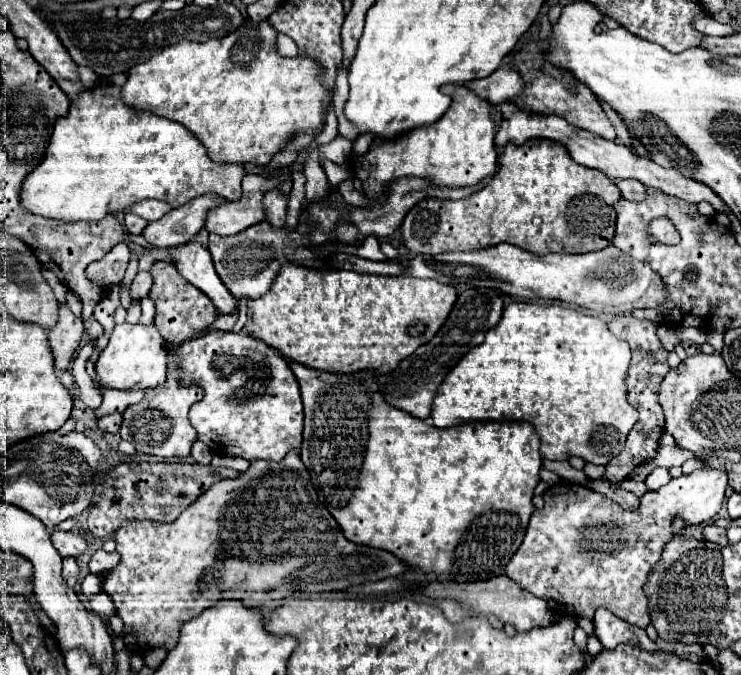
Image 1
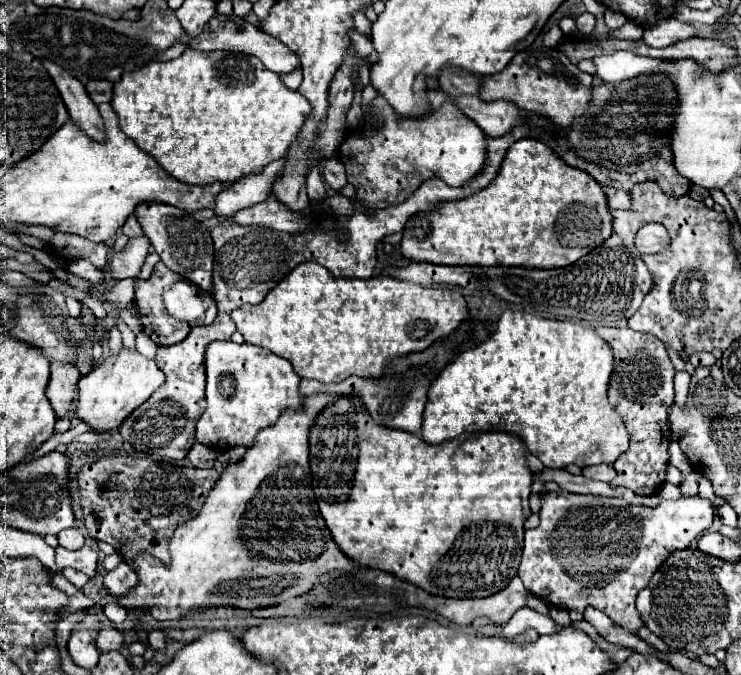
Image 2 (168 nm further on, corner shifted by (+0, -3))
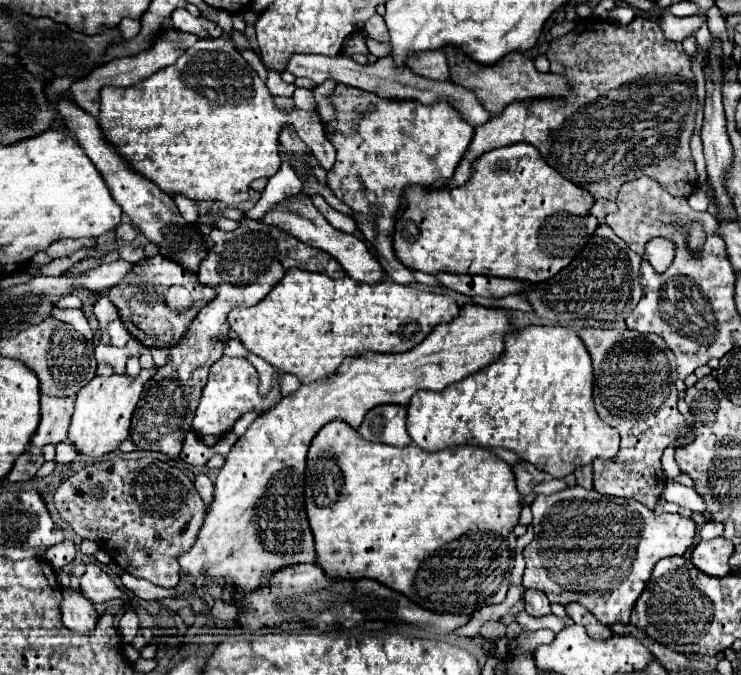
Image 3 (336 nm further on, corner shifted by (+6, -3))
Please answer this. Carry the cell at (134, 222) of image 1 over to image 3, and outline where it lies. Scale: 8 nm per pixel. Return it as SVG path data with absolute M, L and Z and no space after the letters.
M125 221L125 223L121 223L121 225L115 229L115 233L117 233L117 239L119 239L119 241L131 243L131 241L135 239L135 235L137 235L137 229L135 229L129 221Z

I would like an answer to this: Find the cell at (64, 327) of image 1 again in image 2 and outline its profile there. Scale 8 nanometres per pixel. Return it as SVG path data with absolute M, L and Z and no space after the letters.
M51 363L51 379L47 385L47 399L51 401L51 407L55 409L57 419L65 419L69 415L71 403L77 399L77 381L79 371L75 365L61 365Z

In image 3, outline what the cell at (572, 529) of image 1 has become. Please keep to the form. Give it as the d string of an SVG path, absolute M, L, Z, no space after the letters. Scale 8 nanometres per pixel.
M579 485L553 493L549 497L537 495L531 503L531 511L535 537L523 549L523 557L527 561L523 573L523 587L543 591L551 603L579 603L587 607L605 625L629 623L629 615L635 607L635 601L645 589L655 563L663 557L683 555L691 547L697 531L697 525L691 517L683 517L679 513L653 513L637 501L631 501L627 507L627 503L621 505L621 499L609 501L609 497L599 495L597 491L587 491Z

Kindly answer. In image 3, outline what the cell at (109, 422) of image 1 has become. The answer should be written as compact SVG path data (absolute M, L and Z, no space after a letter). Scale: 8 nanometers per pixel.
M57 443L57 455L55 455L55 461L57 463L71 463L71 461L75 461L75 457L77 457L77 451L75 451L75 447L71 447L71 443Z

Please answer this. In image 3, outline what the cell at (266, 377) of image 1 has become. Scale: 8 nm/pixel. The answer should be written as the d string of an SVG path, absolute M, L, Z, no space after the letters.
M221 357L219 361L213 363L211 367L211 373L209 373L209 381L203 389L203 397L201 397L201 403L195 411L195 419L193 419L193 431L199 435L199 437L205 437L205 435L225 435L231 431L231 427L235 425L235 421L249 413L249 411L257 411L257 413L265 413L271 405L275 405L283 395L279 391L279 375L275 373L273 375L273 381L271 381L271 389L267 395L261 395L259 393L259 373L257 369L247 361L247 359L241 359L241 357Z

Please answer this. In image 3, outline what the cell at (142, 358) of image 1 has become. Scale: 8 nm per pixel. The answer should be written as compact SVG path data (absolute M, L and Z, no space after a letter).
M156 368L142 369L137 377L131 377L127 373L113 373L111 377L93 377L85 387L79 389L67 437L77 447L79 453L99 457L103 453L115 451L119 443L129 437L129 425L135 405L141 397L145 383L151 379L156 370Z

